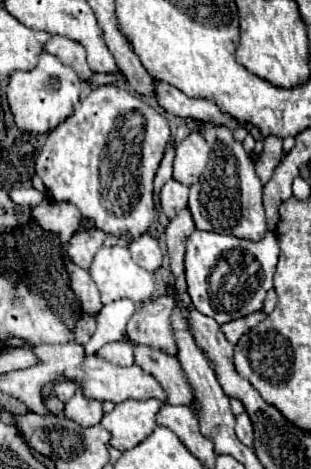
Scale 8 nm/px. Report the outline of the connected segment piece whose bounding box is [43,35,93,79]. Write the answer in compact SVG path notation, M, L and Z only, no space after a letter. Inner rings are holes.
M53 35L49 43L45 43L43 47L47 53L53 53L57 55L65 65L73 67L81 79L87 79L93 75L93 71L89 69L87 65L87 59L85 59L85 49L77 43L77 41L71 41L69 37L61 37L61 35Z

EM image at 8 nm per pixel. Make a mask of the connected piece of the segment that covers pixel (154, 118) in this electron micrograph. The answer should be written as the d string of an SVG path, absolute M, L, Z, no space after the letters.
M115 85L97 87L75 107L73 115L49 133L35 171L53 201L77 205L97 229L131 241L155 219L153 177L169 137L167 119L141 97Z

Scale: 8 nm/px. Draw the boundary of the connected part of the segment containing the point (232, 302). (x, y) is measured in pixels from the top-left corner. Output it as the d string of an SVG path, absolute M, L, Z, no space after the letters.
M193 231L185 251L185 279L193 307L215 319L219 325L259 311L267 291L273 287L279 253L279 241L273 231L261 241L245 241L211 231Z

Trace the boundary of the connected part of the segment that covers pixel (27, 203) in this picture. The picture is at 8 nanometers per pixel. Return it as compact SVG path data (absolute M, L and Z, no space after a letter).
M13 189L9 193L11 201L21 205L21 207L33 207L33 205L39 205L43 201L43 195L35 189Z

